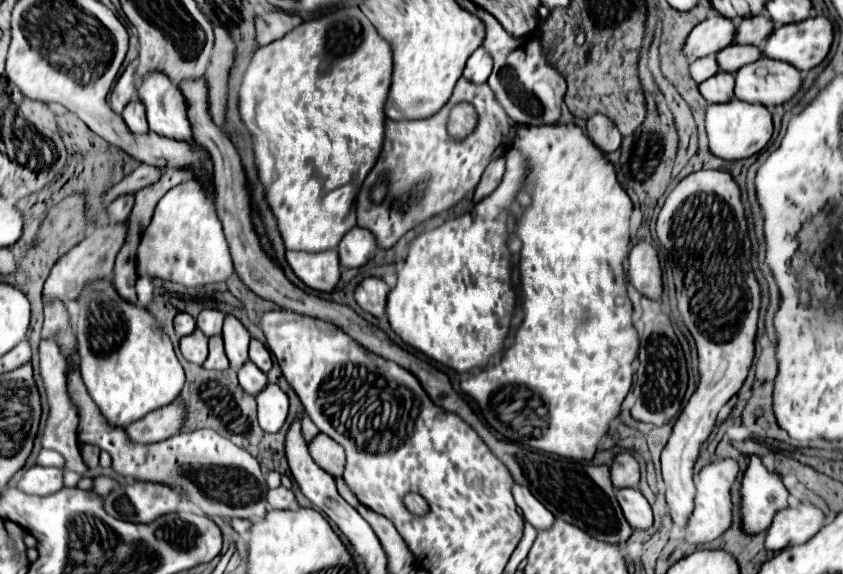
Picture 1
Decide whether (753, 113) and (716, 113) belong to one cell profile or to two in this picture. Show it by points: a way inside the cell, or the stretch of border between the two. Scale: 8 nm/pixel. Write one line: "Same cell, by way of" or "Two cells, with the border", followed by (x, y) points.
Same cell, by way of (735, 110)

